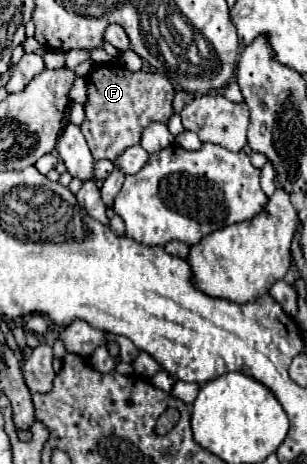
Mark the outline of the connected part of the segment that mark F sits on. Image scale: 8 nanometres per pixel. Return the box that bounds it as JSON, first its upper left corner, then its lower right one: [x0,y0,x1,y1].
[82,63,174,161]

